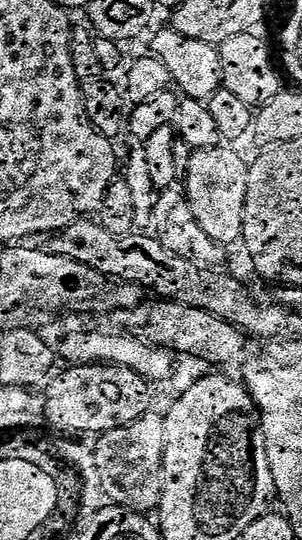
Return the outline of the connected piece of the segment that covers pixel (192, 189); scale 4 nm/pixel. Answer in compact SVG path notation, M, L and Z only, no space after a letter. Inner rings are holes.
M215 147L215 148L207 148L207 149L198 149L195 150L191 155L192 158L188 161L188 169L192 173L206 173L207 179L190 179L186 183L186 187L184 186L185 196L188 198L188 202L190 203L190 211L194 215L194 219L198 223L198 227L202 227L202 231L206 231L206 235L210 235L210 239L214 239L220 245L225 247L231 247L232 244L239 242L241 238L244 236L244 212L246 211L246 187L249 185L249 162L247 160L243 161L242 158L239 157L238 154L235 153L235 148L232 147L224 147L228 149L222 149L223 147Z

